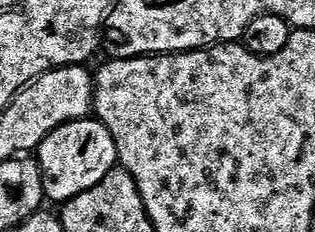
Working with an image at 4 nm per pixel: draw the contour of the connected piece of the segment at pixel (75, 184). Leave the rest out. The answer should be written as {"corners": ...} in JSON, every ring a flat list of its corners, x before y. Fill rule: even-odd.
{"corners":[[98,118,70,120,67,124,57,126,57,130,48,132,37,149,39,168,43,172,43,194,48,201,56,200,59,206,68,200,77,198,77,194,85,194,85,190,93,190,105,174,109,174,119,164,117,146,113,142,113,134]]}

